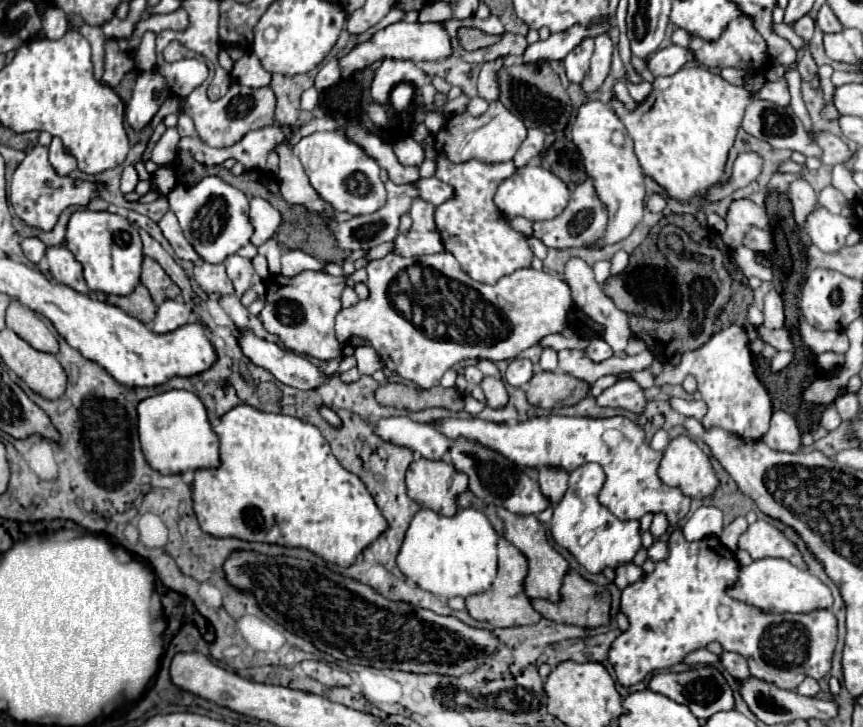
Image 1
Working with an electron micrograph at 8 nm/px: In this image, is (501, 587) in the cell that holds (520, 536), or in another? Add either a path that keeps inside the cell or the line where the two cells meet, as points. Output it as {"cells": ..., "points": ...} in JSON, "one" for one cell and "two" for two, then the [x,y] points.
{"cells":"two","points":[[499,537],[509,540],[526,557],[527,574],[523,581],[523,587],[526,596],[528,596],[529,599],[531,599]]}

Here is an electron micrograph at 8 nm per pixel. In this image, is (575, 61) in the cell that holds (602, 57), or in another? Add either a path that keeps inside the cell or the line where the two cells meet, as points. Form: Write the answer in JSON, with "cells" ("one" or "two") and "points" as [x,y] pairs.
{"cells":"two","points":[[579,87],[581,83],[584,81],[584,78],[586,77],[586,74],[588,73],[590,67],[591,57],[593,56],[594,51],[594,39]]}

